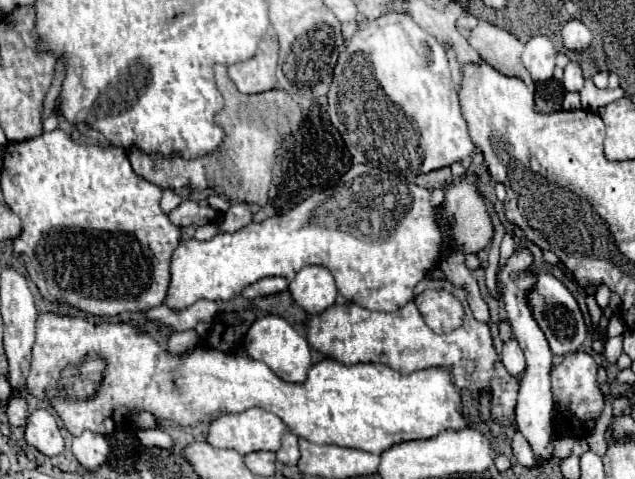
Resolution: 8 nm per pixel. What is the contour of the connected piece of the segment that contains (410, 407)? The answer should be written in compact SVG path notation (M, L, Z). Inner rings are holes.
M45 312L37 316L37 340L33 344L33 358L31 358L31 368L27 376L27 392L35 398L51 402L51 406L55 408L55 412L59 414L59 418L63 420L71 436L79 436L83 430L91 430L95 434L107 436L115 430L115 428L107 428L107 420L115 424L123 424L129 420L129 414L133 410L147 410L155 414L159 420L169 420L177 426L197 426L197 424L211 424L215 418L223 414L243 412L247 408L259 406L267 412L277 414L293 434L309 442L337 444L345 448L357 448L357 450L381 454L393 444L399 444L405 440L431 438L447 428L461 430L467 426L465 418L459 412L459 402L461 402L459 388L451 382L451 374L445 372L443 368L401 374L383 364L367 362L367 364L345 366L337 360L325 358L309 370L309 376L305 382L295 384L295 382L281 380L267 364L253 360L247 354L225 354L207 346L197 346L183 354L169 354L165 348L159 346L159 342L151 334L145 334L127 322L95 324L85 316L67 316L67 314L55 314L55 312ZM89 354L97 354L107 362L103 380L99 384L99 390L91 398L71 400L59 388L61 372L67 366L79 364Z

